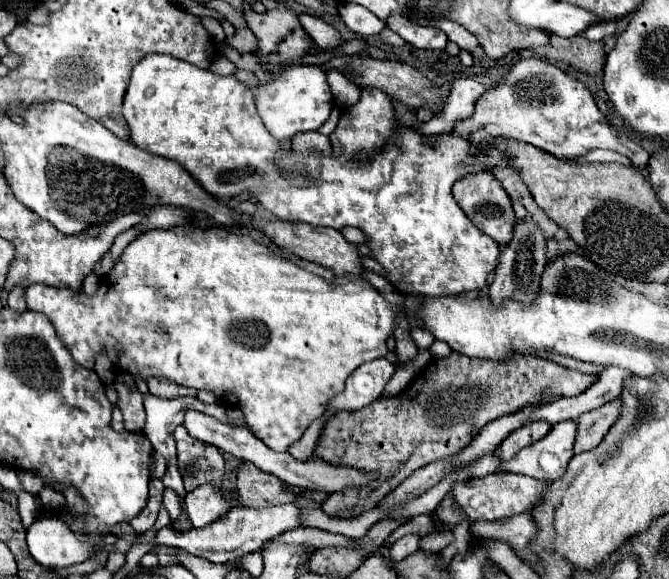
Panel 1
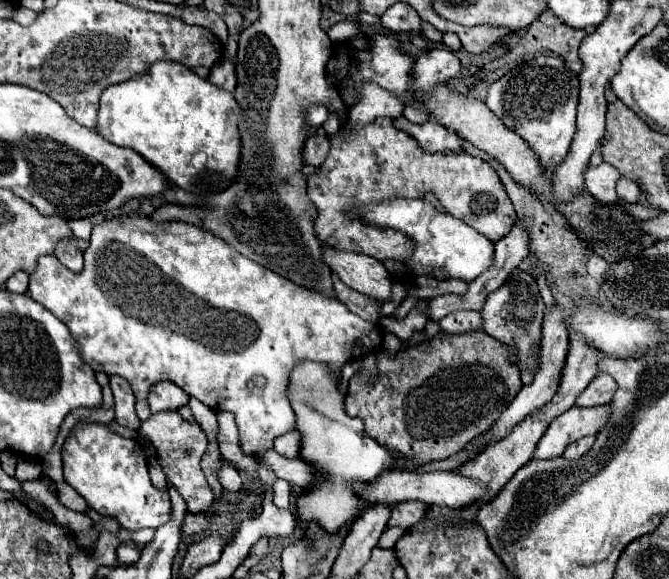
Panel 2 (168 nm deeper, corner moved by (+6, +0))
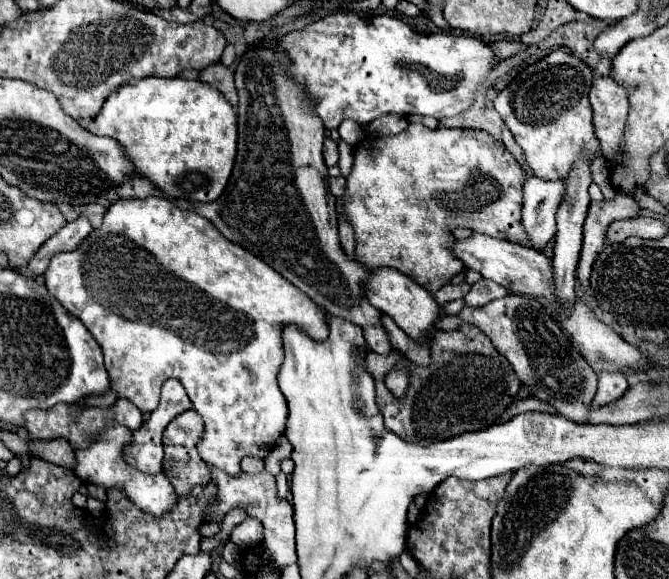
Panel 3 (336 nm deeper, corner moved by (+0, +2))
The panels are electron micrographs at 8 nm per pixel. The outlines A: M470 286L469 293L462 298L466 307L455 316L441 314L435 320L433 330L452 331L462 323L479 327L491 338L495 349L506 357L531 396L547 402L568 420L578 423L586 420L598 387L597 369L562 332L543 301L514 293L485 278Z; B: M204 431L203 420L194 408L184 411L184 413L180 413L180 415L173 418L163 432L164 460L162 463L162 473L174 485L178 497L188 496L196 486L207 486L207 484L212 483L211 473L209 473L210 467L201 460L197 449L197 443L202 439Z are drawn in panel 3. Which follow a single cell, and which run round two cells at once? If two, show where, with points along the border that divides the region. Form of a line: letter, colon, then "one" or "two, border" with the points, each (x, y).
A: two, border (511, 291), (503, 297), (494, 298), (482, 306), (466, 307)
B: one

